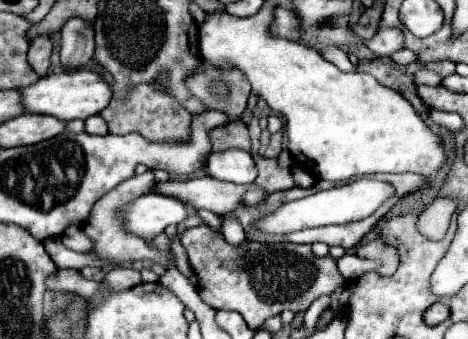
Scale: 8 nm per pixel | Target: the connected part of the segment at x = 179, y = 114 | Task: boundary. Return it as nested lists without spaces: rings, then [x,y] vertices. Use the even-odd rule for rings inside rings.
[[[135,86],[131,88],[125,102],[117,102],[115,98],[111,104],[101,112],[101,116],[109,124],[111,134],[129,134],[139,132],[141,136],[149,138],[151,142],[163,142],[163,140],[187,140],[189,128],[191,128],[191,114],[169,94],[157,92],[151,86]]]

